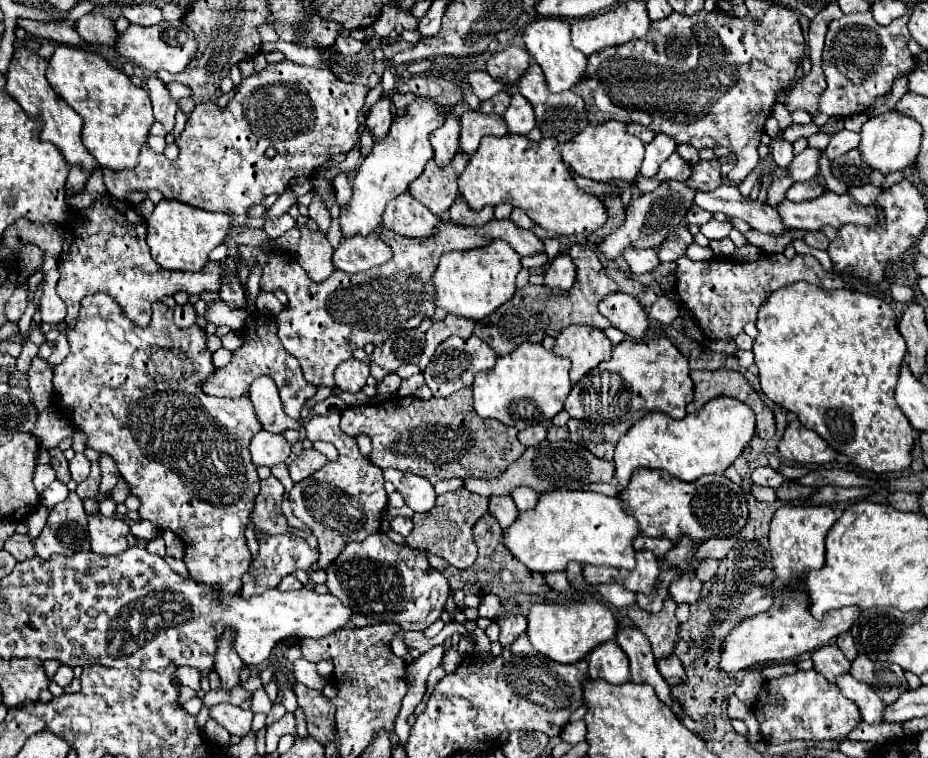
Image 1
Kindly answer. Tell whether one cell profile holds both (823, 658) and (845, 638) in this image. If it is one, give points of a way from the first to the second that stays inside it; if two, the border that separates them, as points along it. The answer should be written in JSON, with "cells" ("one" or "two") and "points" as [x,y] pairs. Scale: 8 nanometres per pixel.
{"cells":"two","points":[[834,643],[840,648],[840,651],[844,653],[844,655],[851,662]]}

